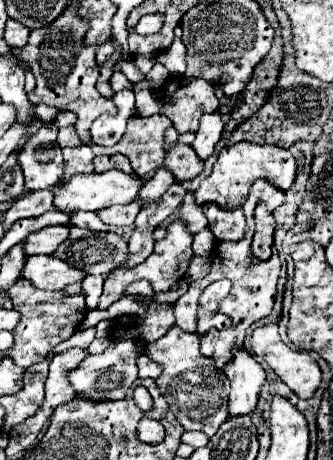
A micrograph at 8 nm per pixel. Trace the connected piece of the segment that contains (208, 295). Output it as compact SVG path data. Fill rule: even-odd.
M221 279L221 281L215 281L211 283L199 297L199 311L197 311L197 335L205 335L211 327L217 327L217 329L227 329L231 319L221 313L219 309L219 303L229 295L229 289L231 289L231 283L227 279Z

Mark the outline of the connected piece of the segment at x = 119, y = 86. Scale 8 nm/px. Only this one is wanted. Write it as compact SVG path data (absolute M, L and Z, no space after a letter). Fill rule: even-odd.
M115 71L113 77L111 77L111 87L117 93L117 91L123 91L123 89L133 89L133 83L121 71Z

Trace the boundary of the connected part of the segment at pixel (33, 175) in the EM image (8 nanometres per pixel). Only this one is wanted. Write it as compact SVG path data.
M39 129L19 149L19 167L25 175L25 187L31 191L53 187L63 175L63 155L53 147L53 133L49 131Z

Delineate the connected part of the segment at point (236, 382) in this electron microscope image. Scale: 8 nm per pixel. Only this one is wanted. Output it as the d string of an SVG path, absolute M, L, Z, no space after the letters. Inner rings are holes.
M235 349L233 353L233 361L223 367L223 373L231 381L229 415L251 415L257 407L259 389L265 383L265 371L247 351Z

